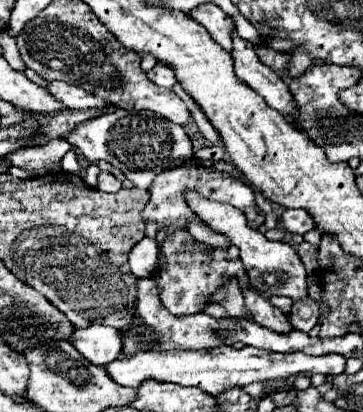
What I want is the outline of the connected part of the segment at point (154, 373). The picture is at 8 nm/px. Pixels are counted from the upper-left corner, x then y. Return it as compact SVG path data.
M231 346L215 348L215 350L171 350L171 352L143 352L133 354L131 358L117 358L115 362L107 364L107 374L119 384L129 388L139 388L145 380L155 382L173 382L181 386L197 386L211 396L223 394L223 390L243 388L253 382L267 382L289 378L297 374L325 374L337 376L345 372L345 358L341 354L323 354L323 356L307 356L303 352L293 354L277 354L259 348L243 348L235 350Z

